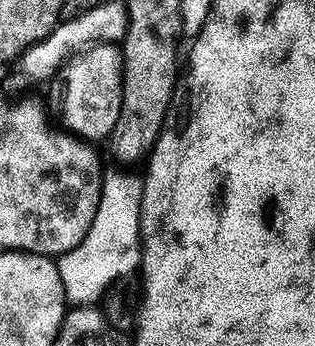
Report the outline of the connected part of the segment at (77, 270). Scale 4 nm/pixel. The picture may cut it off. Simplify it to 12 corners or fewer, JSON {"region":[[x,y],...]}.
{"region":[[112,171],[59,256],[64,298],[103,300],[140,265],[144,180]]}

